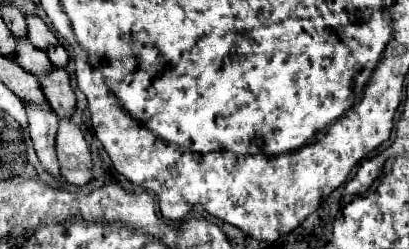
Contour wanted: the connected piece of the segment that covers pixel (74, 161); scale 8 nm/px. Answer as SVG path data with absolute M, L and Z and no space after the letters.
M60 119L56 135L56 155L60 163L60 175L72 185L86 185L92 177L90 149L84 141L82 131L68 119Z

